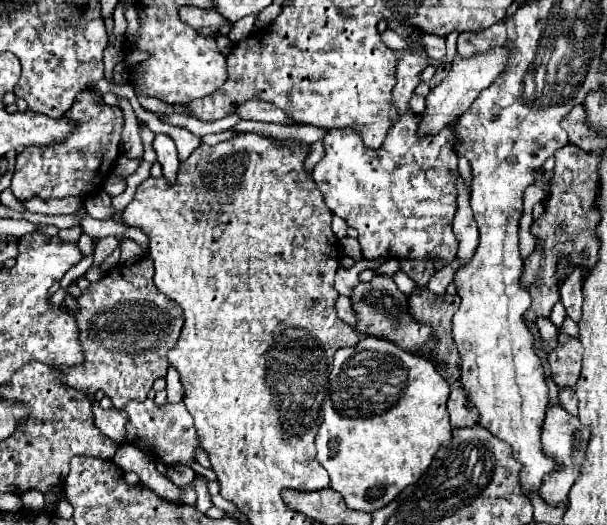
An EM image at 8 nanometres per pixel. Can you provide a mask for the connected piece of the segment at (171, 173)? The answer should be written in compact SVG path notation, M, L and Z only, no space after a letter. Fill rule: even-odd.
M156 134L156 136L154 136L154 150L156 150L158 162L162 164L164 176L166 176L170 182L174 182L180 160L178 160L178 152L176 152L176 146L174 146L172 138L166 136L166 134Z

